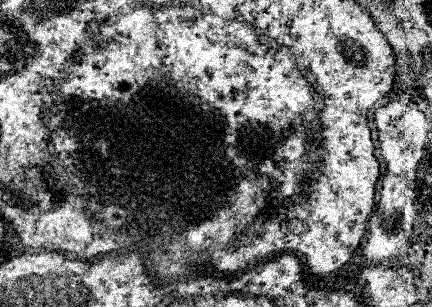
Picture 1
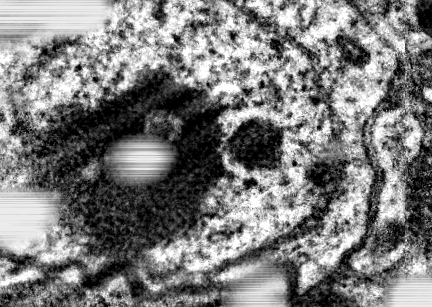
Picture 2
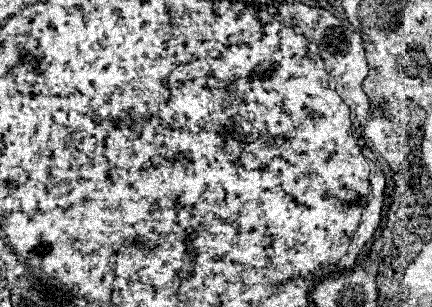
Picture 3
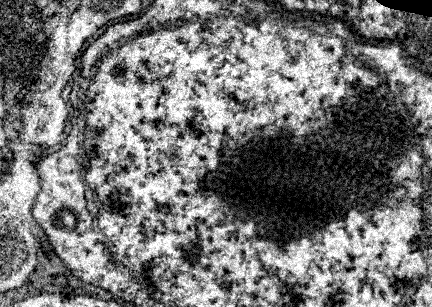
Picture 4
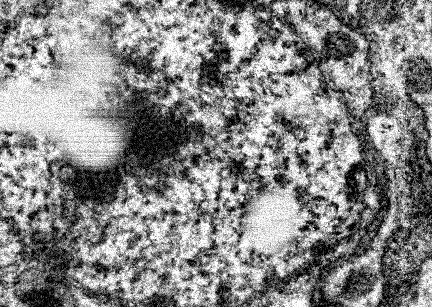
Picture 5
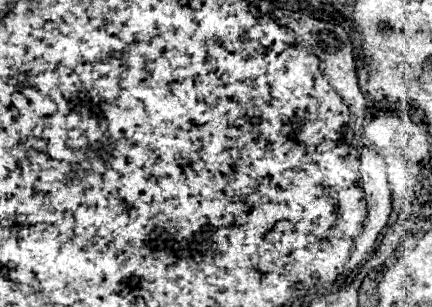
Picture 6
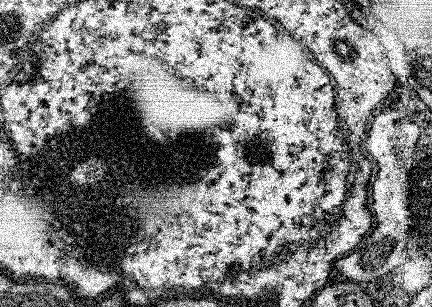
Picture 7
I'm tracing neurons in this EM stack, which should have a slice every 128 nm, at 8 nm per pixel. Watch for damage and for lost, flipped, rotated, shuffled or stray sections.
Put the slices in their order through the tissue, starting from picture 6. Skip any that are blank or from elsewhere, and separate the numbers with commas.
6, 3, 5, 4, 7, 2, 1

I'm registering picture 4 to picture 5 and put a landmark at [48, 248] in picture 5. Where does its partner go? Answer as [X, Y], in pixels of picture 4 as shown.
[404, 113]

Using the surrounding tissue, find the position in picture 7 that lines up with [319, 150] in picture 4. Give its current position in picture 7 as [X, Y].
[118, 187]

